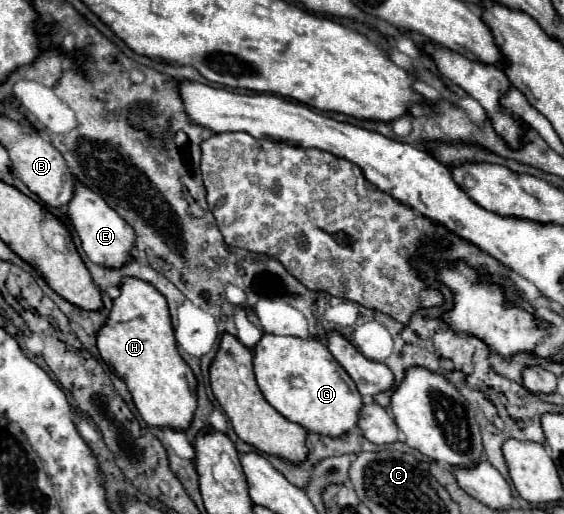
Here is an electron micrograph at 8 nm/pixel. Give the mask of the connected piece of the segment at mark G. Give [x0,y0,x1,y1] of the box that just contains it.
[253,334,363,438]

